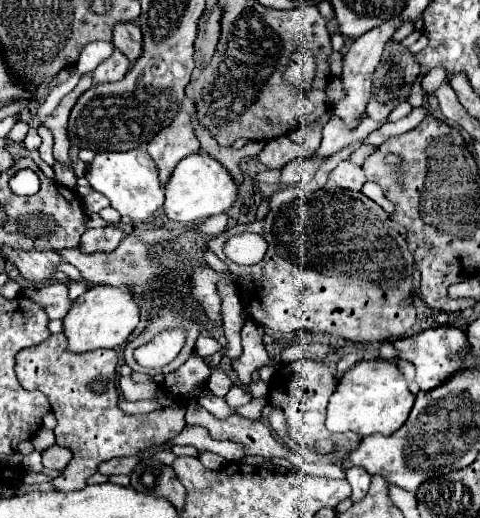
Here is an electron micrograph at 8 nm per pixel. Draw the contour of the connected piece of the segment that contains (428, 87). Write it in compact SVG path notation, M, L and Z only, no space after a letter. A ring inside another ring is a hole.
M430 70L430 72L422 78L422 88L430 94L432 90L438 90L444 80L446 80L446 78L444 78L444 70Z

